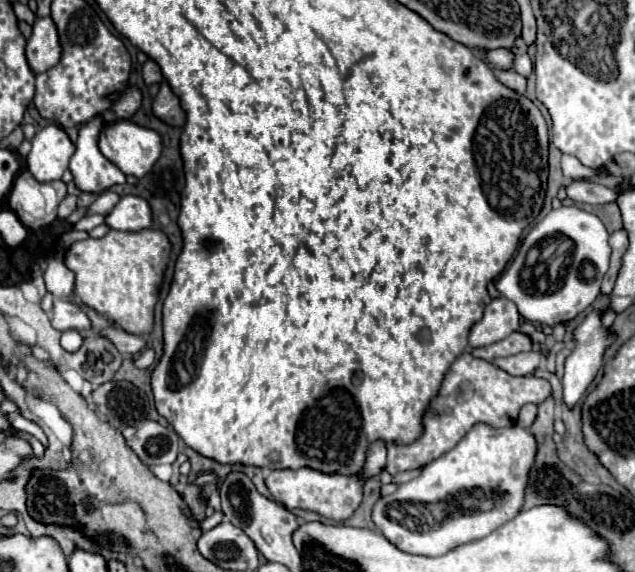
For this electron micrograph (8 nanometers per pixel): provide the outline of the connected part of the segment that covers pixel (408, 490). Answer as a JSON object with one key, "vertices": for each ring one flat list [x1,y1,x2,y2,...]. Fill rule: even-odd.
{"vertices":[[476,425,468,435,440,459,428,463,420,477,398,485,392,495,380,497,372,511,372,521,378,531,394,543,398,549,414,555,444,555,460,543,470,543,492,533,518,515,524,501,524,483,528,481,528,467,532,467,532,455,536,455,536,439,528,429,504,427,492,429,488,425]]}

